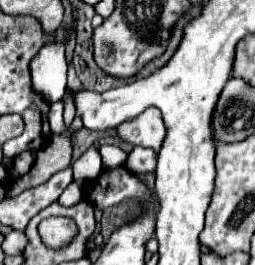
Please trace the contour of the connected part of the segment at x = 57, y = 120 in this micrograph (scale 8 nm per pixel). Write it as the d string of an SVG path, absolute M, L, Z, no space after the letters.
M53 102L51 104L49 124L51 124L53 134L61 134L65 130L65 122L63 122L63 102Z

